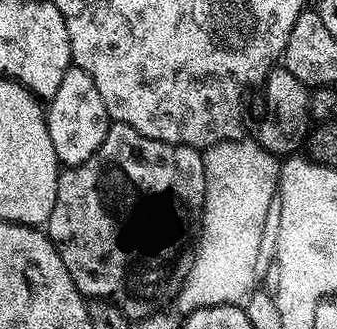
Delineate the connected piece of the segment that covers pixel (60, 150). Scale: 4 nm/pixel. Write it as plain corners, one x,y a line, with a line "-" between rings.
72,67
65,71
61,78
61,87
57,87
57,95
49,98
46,106
49,139
53,139
53,151
57,151
57,159
67,167
85,163
101,143
105,143
105,135
113,124
107,114
105,99
101,99
101,91
97,91
97,83
89,75
89,71

